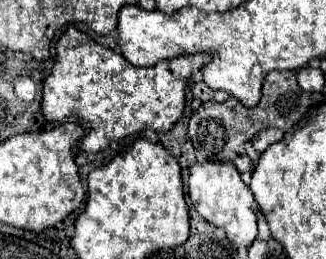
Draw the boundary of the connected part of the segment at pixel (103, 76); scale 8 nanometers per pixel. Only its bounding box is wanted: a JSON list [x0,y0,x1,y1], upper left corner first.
[43,26,211,152]

